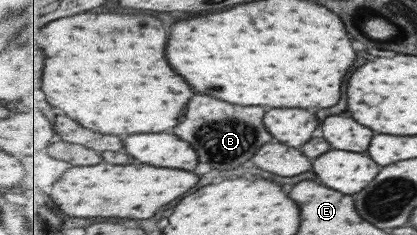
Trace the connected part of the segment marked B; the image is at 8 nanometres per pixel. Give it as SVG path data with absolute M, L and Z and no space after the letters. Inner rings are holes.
M195 95L195 99L191 99L191 107L187 109L185 121L175 127L175 133L199 151L201 163L211 163L217 169L221 169L221 165L223 169L237 169L255 157L265 143L273 141L273 135L263 123L269 109L271 107L241 107L211 95Z

